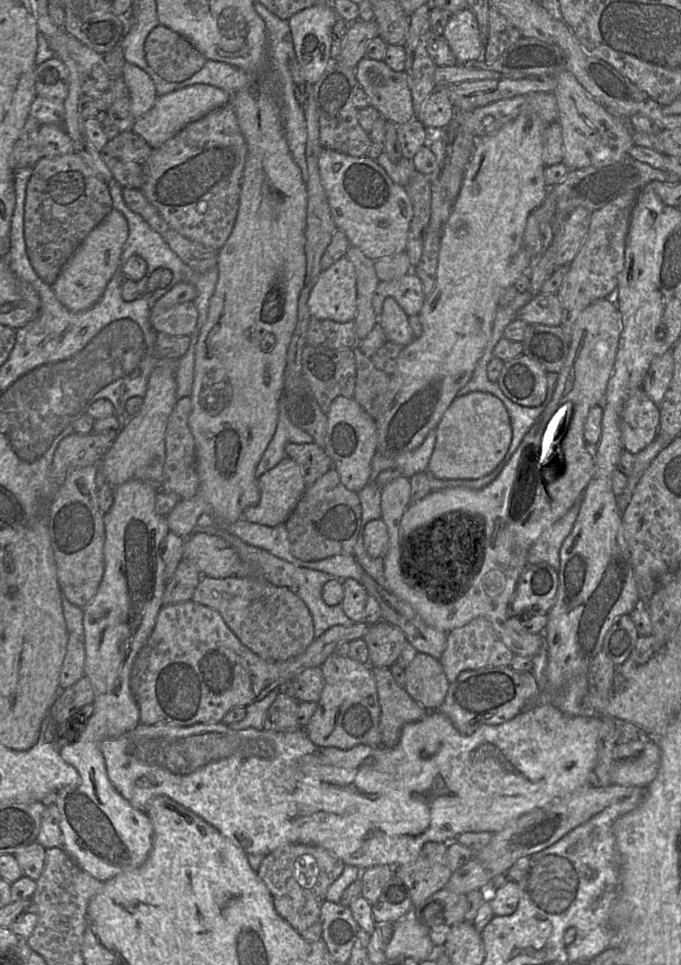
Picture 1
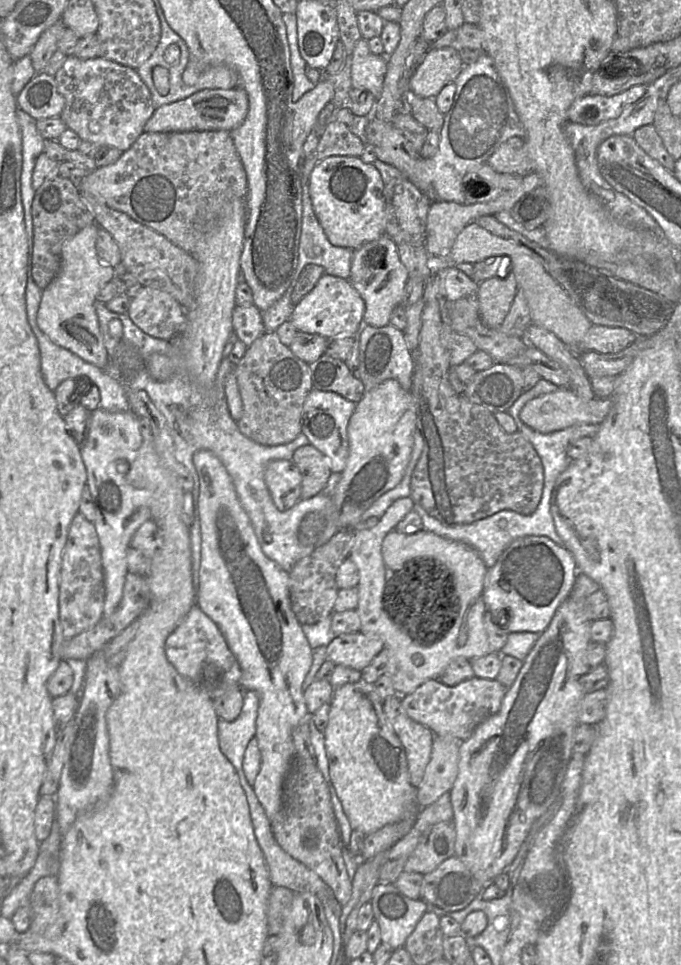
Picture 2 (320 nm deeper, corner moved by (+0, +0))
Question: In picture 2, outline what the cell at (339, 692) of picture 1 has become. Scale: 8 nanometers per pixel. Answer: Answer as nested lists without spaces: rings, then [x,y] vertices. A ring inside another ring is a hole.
[[[360,679],[335,688],[329,705],[328,723],[323,732],[329,775],[351,829],[368,835],[400,821],[408,813],[415,813],[416,788],[409,780],[405,750],[386,718],[383,701],[373,683]]]

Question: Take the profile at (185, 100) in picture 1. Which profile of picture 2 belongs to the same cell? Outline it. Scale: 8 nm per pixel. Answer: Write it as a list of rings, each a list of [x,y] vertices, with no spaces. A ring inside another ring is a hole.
[[[241,87],[233,89],[205,89],[186,99],[157,108],[147,121],[144,132],[189,132],[216,131],[231,132],[245,120],[249,110],[249,98]]]

